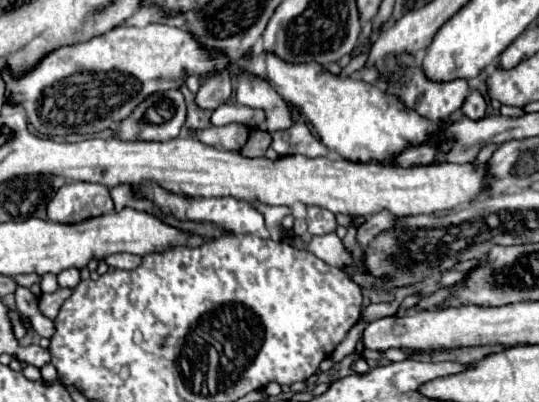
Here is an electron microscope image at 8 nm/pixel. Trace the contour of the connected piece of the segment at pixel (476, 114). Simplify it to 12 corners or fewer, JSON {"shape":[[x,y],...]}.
{"shape":[[473,91],[461,107],[469,119],[485,117],[487,103]]}

